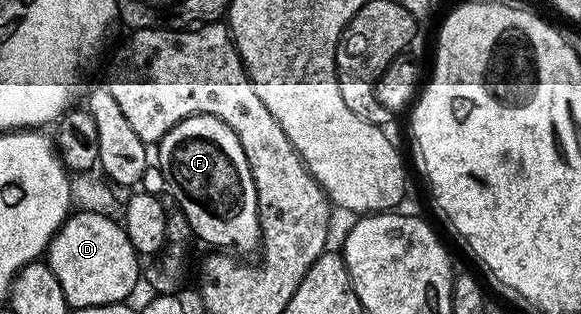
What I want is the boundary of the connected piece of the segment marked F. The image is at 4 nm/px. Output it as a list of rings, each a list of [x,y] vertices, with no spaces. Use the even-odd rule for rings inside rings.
[[[196,114],[184,118],[171,128],[156,143],[156,165],[160,166],[168,193],[173,193],[176,209],[181,210],[190,222],[192,233],[201,237],[207,245],[213,246],[217,252],[232,252],[237,256],[249,256],[261,245],[261,225],[257,215],[257,185],[251,176],[251,168],[247,164],[247,156],[243,152],[243,144],[239,144],[239,136],[223,120],[206,114]]]

